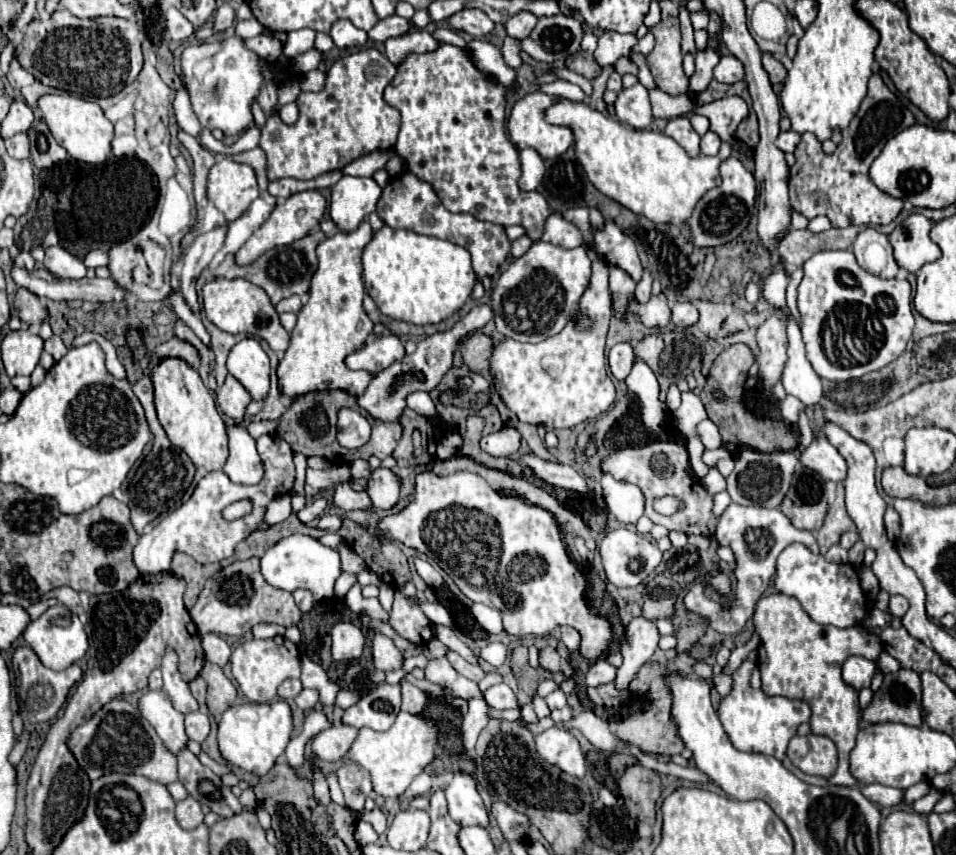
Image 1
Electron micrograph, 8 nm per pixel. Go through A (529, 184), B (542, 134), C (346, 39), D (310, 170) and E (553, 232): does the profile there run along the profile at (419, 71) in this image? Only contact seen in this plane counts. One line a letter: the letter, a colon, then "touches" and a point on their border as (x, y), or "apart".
A: touches (520, 175)
B: touches (511, 142)
C: apart
D: touches (393, 106)
E: touches (543, 225)

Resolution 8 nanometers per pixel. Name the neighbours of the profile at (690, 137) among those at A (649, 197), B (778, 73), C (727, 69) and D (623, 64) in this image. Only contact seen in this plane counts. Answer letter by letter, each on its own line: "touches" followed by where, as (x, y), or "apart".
A: touches (679, 144)
B: apart
C: apart
D: apart

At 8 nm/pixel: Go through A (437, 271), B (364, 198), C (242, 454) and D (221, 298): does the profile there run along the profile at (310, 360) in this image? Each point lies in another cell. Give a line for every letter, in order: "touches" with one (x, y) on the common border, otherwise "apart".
A: touches (361, 262)
B: touches (353, 229)
C: apart
D: touches (287, 346)

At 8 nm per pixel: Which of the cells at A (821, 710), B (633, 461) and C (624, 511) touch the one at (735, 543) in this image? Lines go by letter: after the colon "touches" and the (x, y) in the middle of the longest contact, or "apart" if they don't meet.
A: touches (755, 606)
B: touches (717, 526)
C: apart

